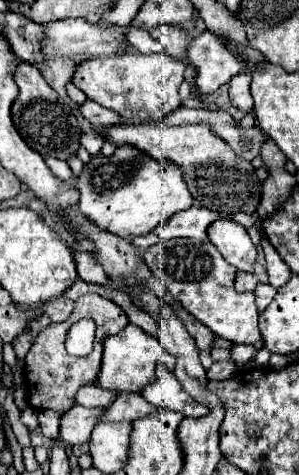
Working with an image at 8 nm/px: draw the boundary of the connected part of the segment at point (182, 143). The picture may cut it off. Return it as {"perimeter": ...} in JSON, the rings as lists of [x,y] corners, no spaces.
{"perimeter":[[[140,123],[140,125],[120,125],[106,129],[104,137],[114,141],[116,145],[130,143],[156,159],[174,161],[182,171],[186,185],[194,197],[194,201],[202,207],[210,207],[210,211],[232,215],[232,213],[256,213],[262,183],[260,179],[250,173],[256,171],[250,161],[240,159],[234,155],[234,149],[220,137],[210,131],[206,125],[182,125],[182,127],[168,127],[158,123]]]}

